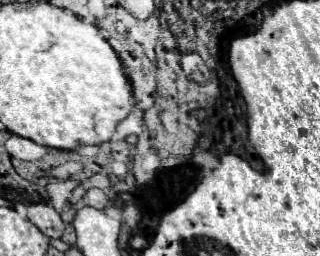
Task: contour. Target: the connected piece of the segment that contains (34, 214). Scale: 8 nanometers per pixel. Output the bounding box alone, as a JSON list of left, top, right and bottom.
[28,203,64,239]

